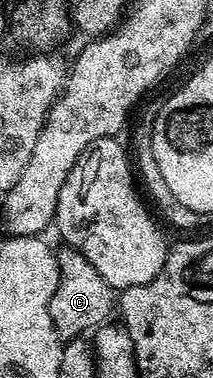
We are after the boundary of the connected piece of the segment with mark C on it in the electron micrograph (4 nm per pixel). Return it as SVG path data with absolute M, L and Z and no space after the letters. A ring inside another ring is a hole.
M62 246L57 249L60 278L56 286L56 294L52 294L50 313L52 326L63 341L73 340L86 334L86 331L97 329L111 319L110 311L115 311L116 296L110 284L96 274L96 266L84 258L75 248ZM114 295L114 296L113 296Z

